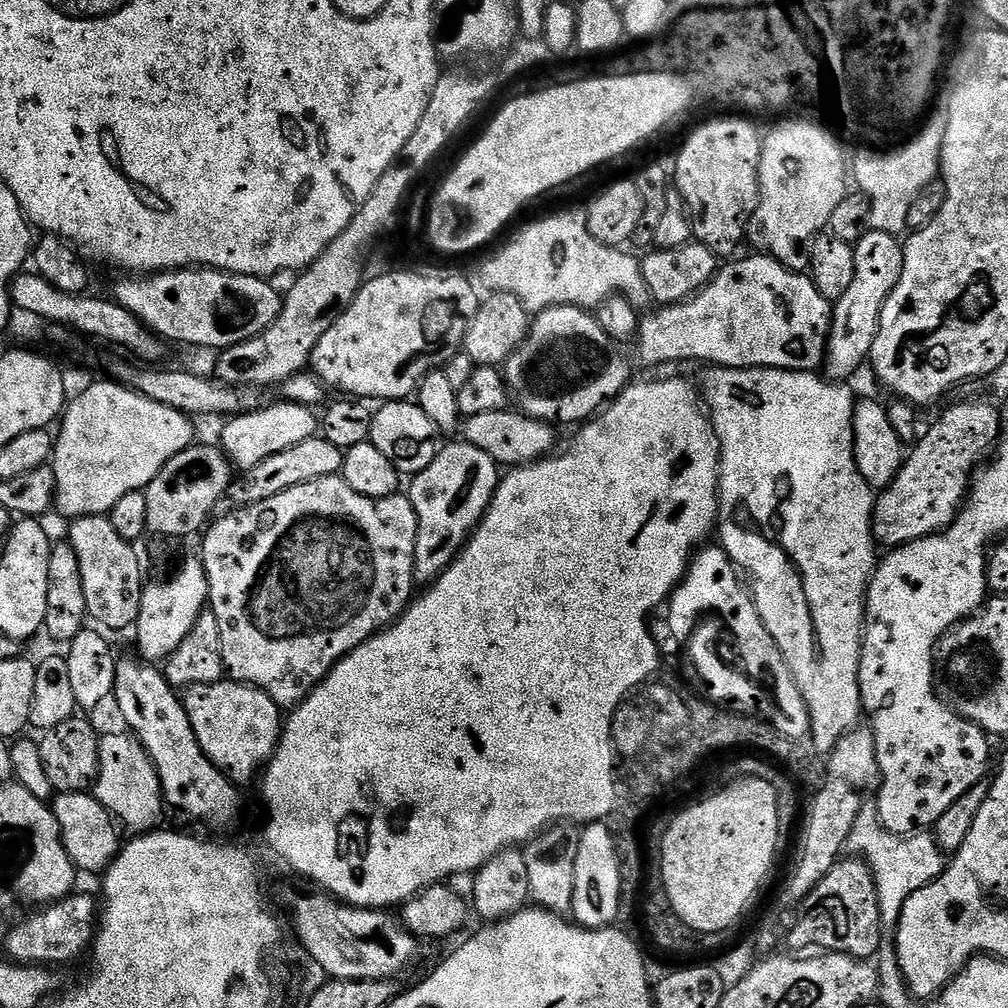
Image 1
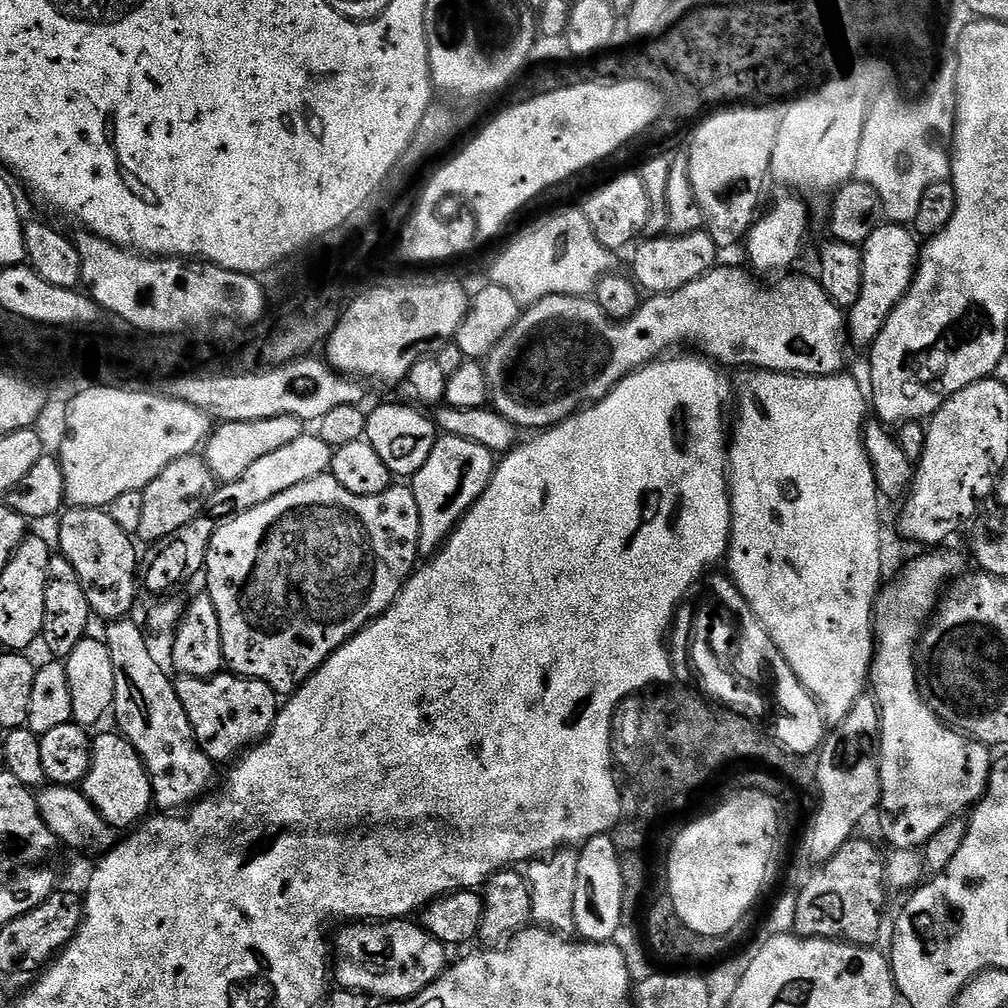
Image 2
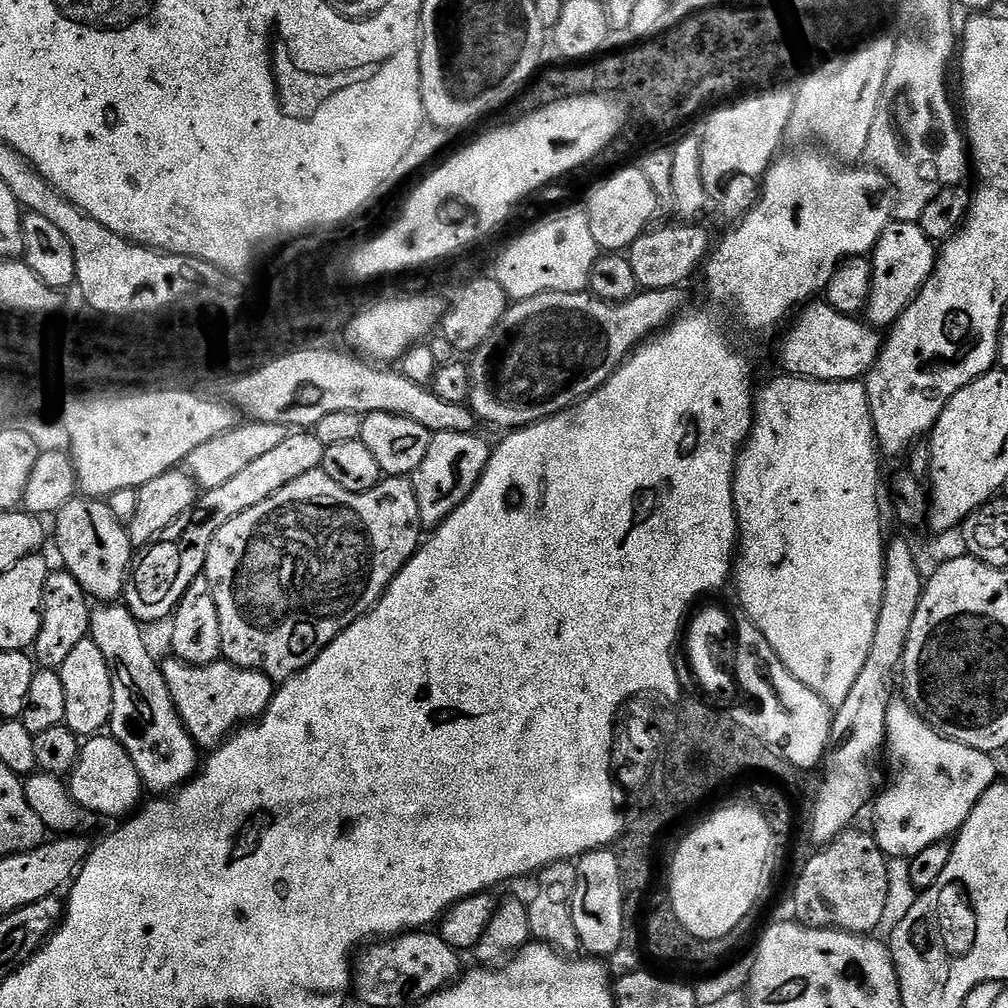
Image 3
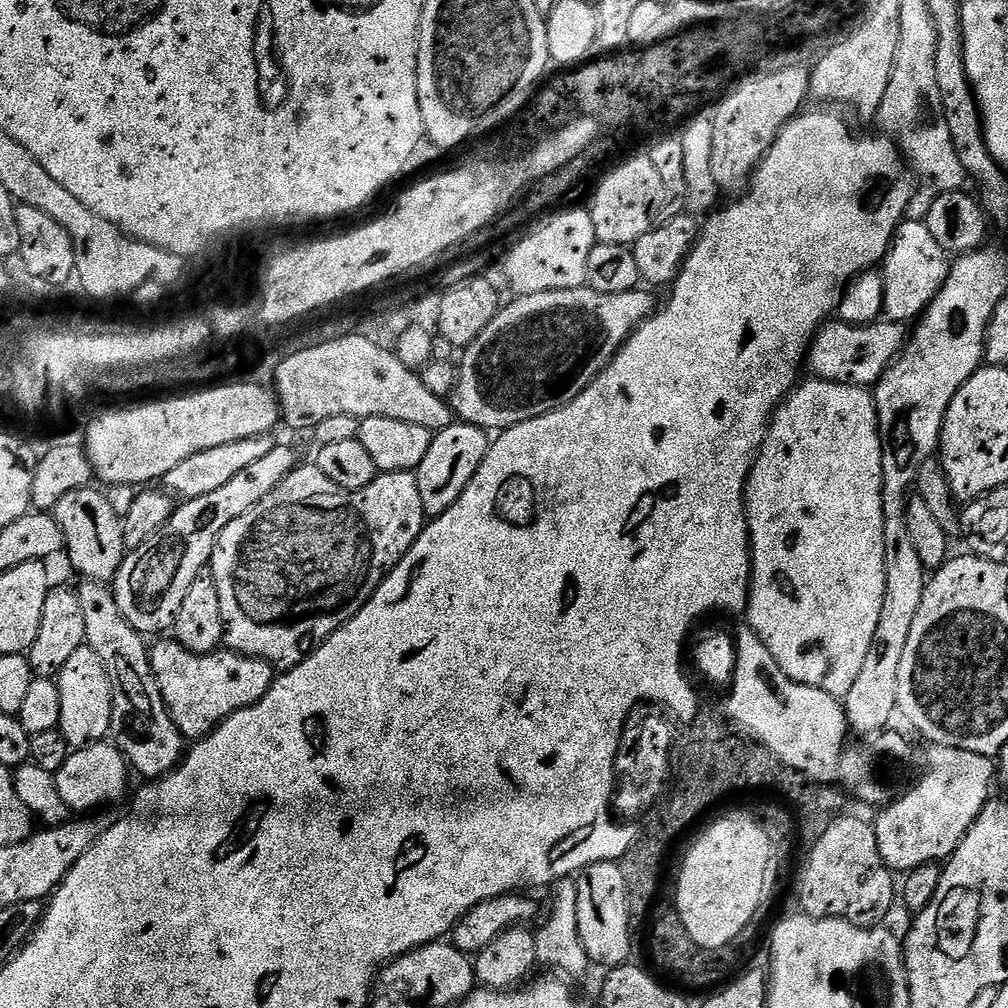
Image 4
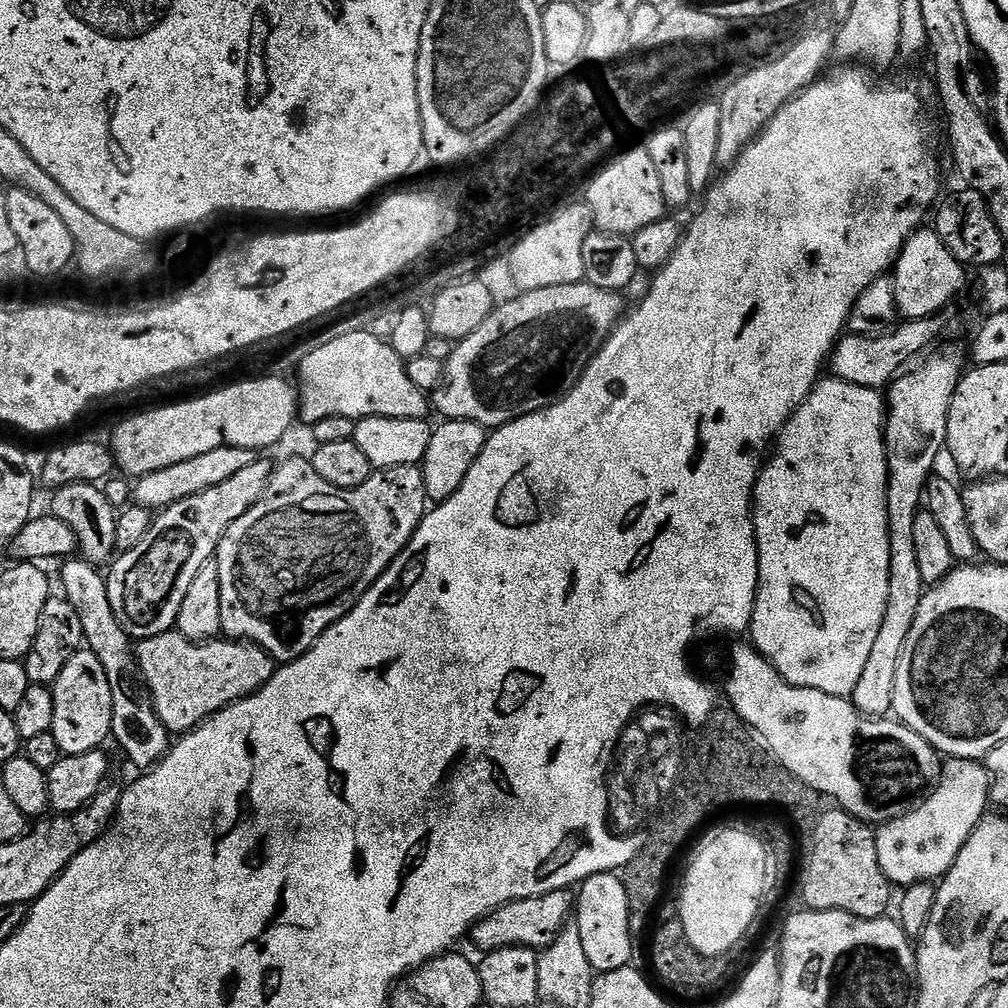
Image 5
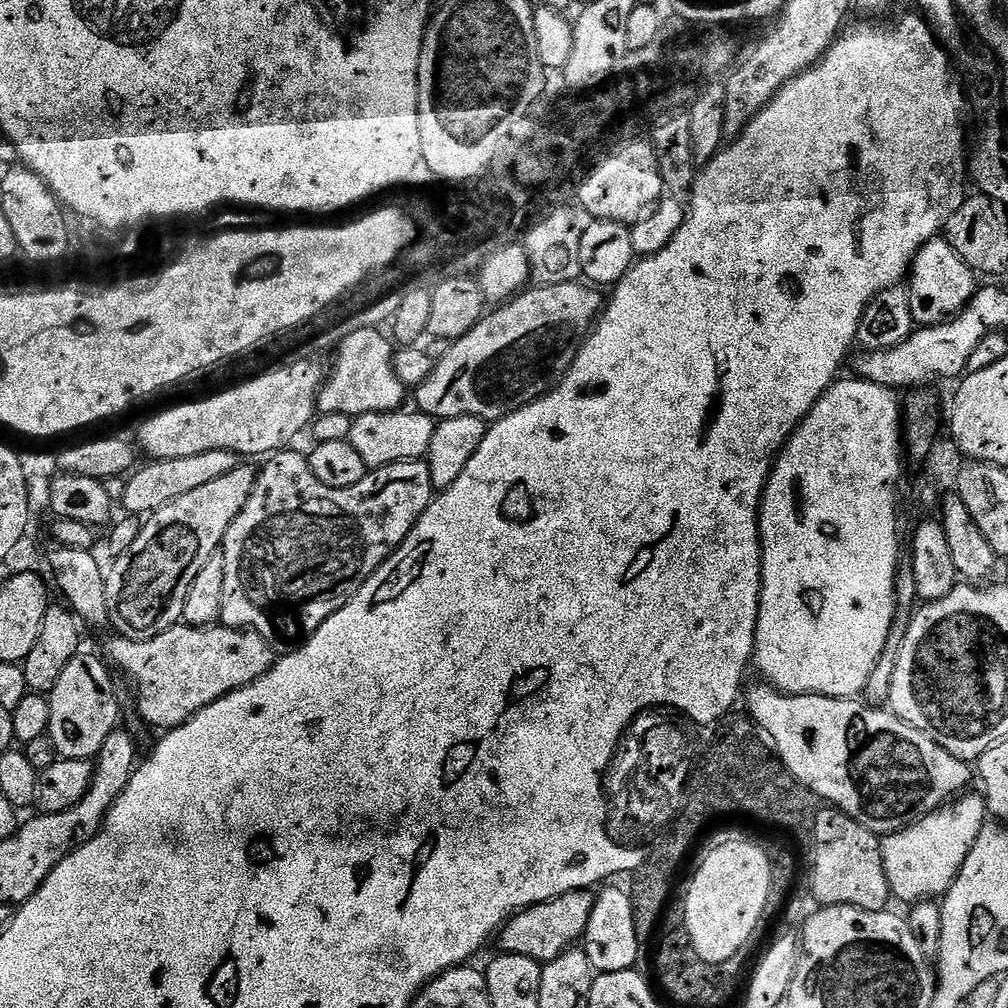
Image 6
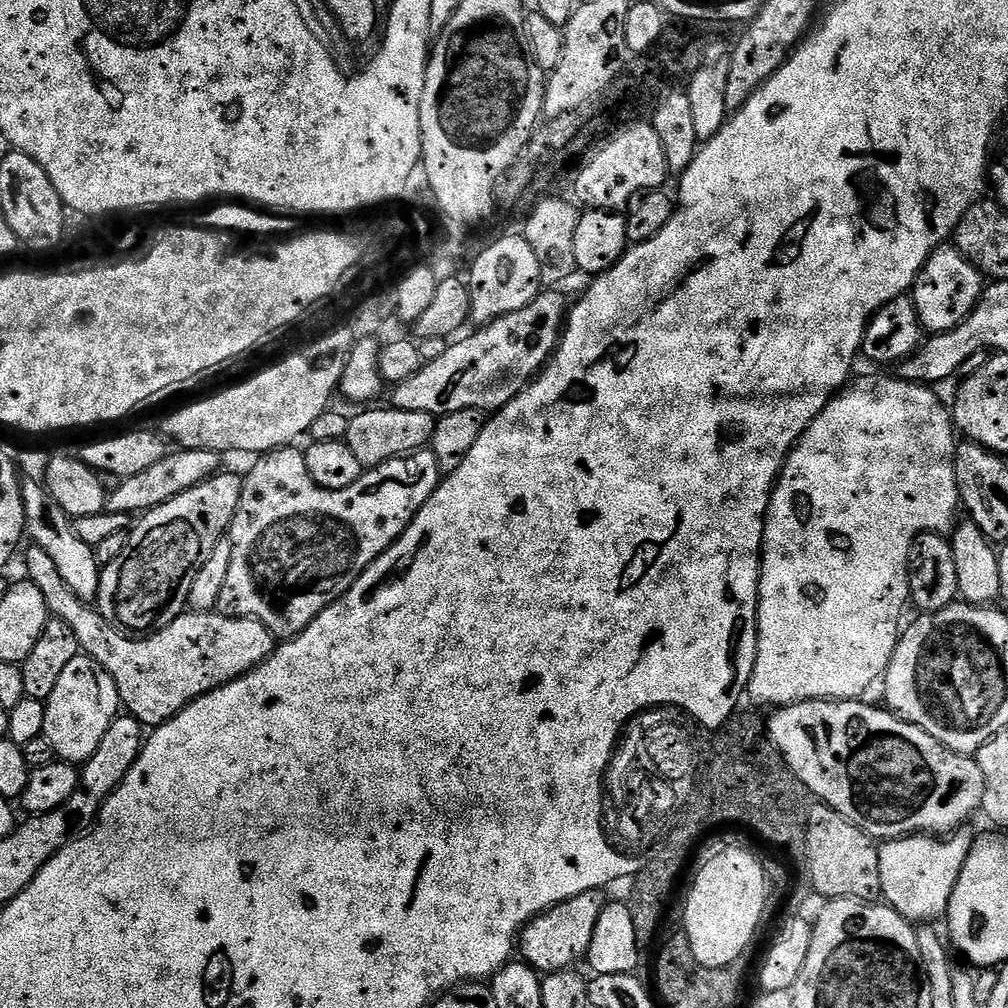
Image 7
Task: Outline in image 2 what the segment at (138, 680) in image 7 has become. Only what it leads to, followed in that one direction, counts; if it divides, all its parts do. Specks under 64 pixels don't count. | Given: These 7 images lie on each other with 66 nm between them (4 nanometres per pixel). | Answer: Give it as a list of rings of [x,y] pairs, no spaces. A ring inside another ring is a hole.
[[[235,674],[194,678],[180,676],[175,681],[178,702],[190,718],[198,746],[214,762],[232,762],[253,744],[260,743],[274,726],[278,711],[278,693],[265,680]]]

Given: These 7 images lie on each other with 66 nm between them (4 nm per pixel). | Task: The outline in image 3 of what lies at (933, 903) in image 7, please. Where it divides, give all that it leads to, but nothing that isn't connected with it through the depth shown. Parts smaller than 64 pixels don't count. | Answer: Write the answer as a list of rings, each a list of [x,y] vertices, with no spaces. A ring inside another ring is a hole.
[[[903,698],[893,699],[886,710],[886,756],[892,759],[892,764],[896,767],[896,777],[885,792],[883,789],[875,797],[874,835],[884,855],[889,858],[897,856],[901,862],[922,854],[926,846],[943,844],[949,838],[955,837],[966,818],[970,818],[982,794],[986,794],[988,787],[998,780],[996,764],[992,761],[995,759],[989,753],[962,746],[962,742],[946,738],[939,730],[926,723]]]

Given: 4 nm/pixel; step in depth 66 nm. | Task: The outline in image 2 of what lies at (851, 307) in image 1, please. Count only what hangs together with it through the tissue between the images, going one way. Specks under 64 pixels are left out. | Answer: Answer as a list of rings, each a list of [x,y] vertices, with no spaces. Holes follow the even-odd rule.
[[[880,222],[862,241],[862,290],[852,308],[847,309],[848,334],[853,345],[867,349],[878,338],[894,306],[902,300],[916,276],[921,245],[911,227]],[[917,243],[917,244],[916,244]]]

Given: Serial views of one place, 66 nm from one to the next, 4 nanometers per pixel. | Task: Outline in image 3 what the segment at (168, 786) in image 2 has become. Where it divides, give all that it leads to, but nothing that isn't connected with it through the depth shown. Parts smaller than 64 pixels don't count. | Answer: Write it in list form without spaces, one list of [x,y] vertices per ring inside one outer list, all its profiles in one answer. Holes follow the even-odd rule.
[[[100,602],[92,609],[92,621],[88,627],[90,638],[102,650],[102,658],[110,666],[114,702],[112,703],[112,719],[110,721],[111,736],[122,745],[126,754],[130,754],[130,762],[134,762],[134,770],[138,770],[138,778],[145,793],[159,798],[167,796],[188,783],[196,775],[202,764],[202,752],[197,748],[194,738],[186,730],[174,702],[170,698],[170,690],[166,686],[164,669],[152,657],[148,644],[144,641],[145,629],[139,620],[130,614],[120,602]]]

